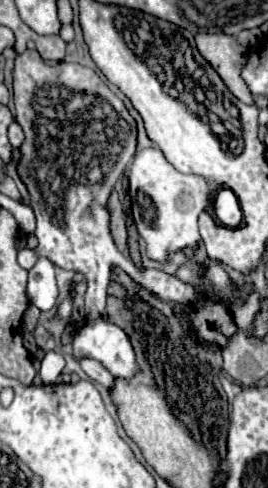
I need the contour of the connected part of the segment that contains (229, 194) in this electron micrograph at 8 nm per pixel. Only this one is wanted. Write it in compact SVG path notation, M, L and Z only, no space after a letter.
M221 189L215 195L213 207L215 207L215 217L221 225L227 225L227 227L241 225L243 215L241 215L241 209L239 209L239 201L237 201L237 197L231 189Z

